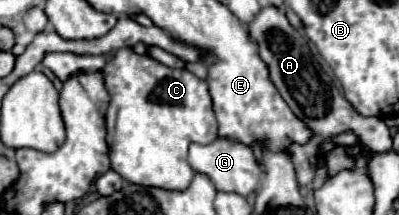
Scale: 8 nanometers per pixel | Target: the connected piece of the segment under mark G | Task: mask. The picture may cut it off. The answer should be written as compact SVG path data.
M217 137L213 143L201 145L201 143L191 143L189 147L189 165L193 167L195 173L205 173L217 187L217 191L227 191L227 193L239 193L247 197L253 193L259 185L259 179L263 175L263 169L259 161L253 155L253 149L249 145L237 143L235 139L229 137Z

